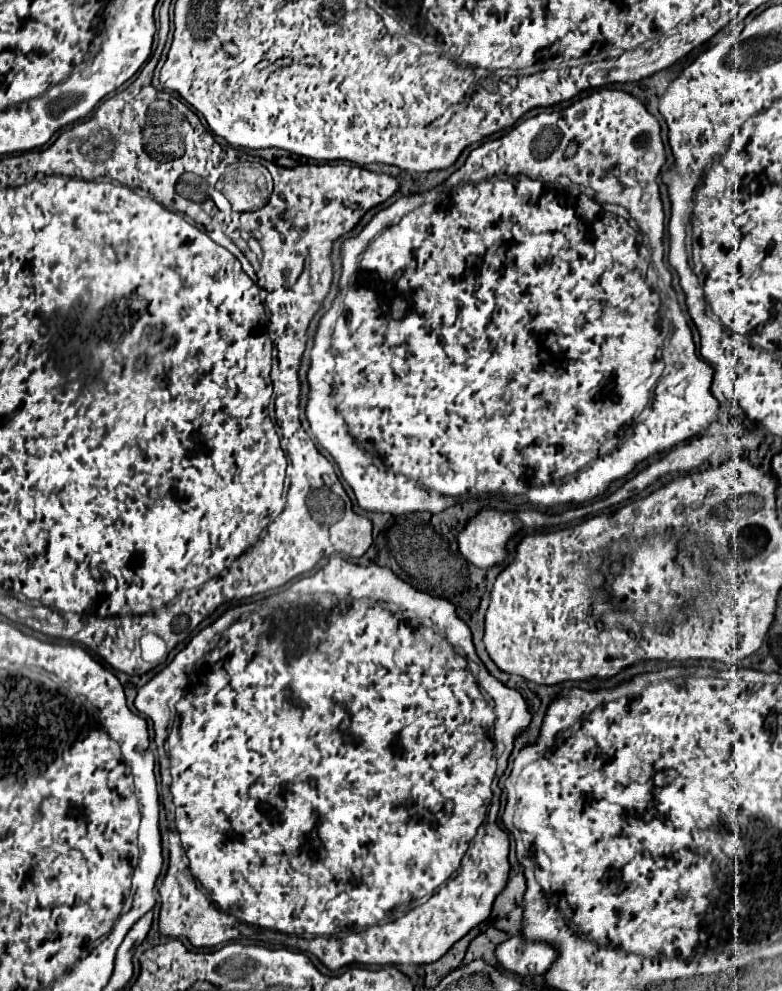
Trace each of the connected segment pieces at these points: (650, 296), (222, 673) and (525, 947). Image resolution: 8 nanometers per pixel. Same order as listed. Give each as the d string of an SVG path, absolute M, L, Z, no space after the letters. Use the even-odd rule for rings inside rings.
M603 88L603 90L595 90L593 94L589 94L589 96L581 98L581 100L577 100L577 102L569 104L569 106L563 108L563 110L541 112L541 114L529 118L529 120L517 122L513 128L509 128L503 136L499 136L499 138L495 138L495 140L485 140L481 146L477 146L477 148L467 156L465 164L457 170L457 176L461 178L461 182L457 182L457 186L449 186L449 184L447 184L447 186L437 186L437 188L433 188L433 190L429 190L429 192L425 192L425 194L407 194L407 196L399 196L399 198L397 198L389 208L379 210L379 212L369 220L369 224L363 226L363 230L361 230L359 234L355 234L355 236L347 236L347 238L341 242L342 273L338 284L339 294L337 294L337 300L333 300L333 306L331 306L331 308L323 314L323 318L319 320L319 326L317 326L317 332L315 332L315 338L313 338L311 362L309 362L309 370L307 370L307 380L309 380L309 400L307 400L305 416L307 416L309 424L311 424L311 432L313 432L315 440L317 440L317 442L319 442L319 444L329 452L329 456L337 462L337 466L339 466L339 470L341 470L341 476L343 476L345 482L353 488L359 508L363 508L365 512L381 512L381 514L391 514L391 516L413 514L413 512L439 514L439 512L443 512L445 508L455 506L455 504L459 502L457 498L467 500L469 496L487 494L487 492L493 492L493 494L505 494L507 498L521 498L521 496L525 496L525 502L527 502L527 504L533 504L533 506L539 506L539 508L555 508L555 506L565 506L565 504L581 504L581 502L585 502L585 500L593 500L593 498L601 496L603 492L607 492L609 486L611 486L615 480L625 478L627 474L631 474L631 472L635 470L635 466L641 464L643 460L647 460L649 456L655 456L655 454L661 454L661 452L671 450L671 448L677 446L679 442L685 442L685 440L689 440L689 438L693 438L693 436L705 432L705 430L711 426L711 422L717 420L719 402L717 402L717 398L713 396L713 390L711 390L711 384L713 384L713 368L711 368L705 360L701 360L701 358L697 356L697 352L695 352L695 342L693 342L693 336L691 336L691 328L687 326L687 318L685 318L685 314L681 312L679 302L677 302L675 298L669 298L669 302L667 302L669 310L665 312L665 314L671 318L671 324L673 324L675 330L673 330L671 338L665 342L667 328L663 328L663 322L661 322L661 298L659 298L659 292L657 292L657 280L659 280L659 290L661 290L661 292L673 292L673 286L671 286L671 270L669 270L669 266L667 266L665 260L663 260L665 212L663 212L661 192L659 192L659 184L657 184L657 176L659 176L661 168L665 166L665 162L667 162L667 156L665 156L665 148L663 148L661 134L659 134L659 122L657 122L657 120L647 112L645 104L643 104L639 98L635 98L635 96L631 96L631 94L623 92L623 90ZM561 174L569 176L569 178L571 178L573 182L577 182L577 184L591 186L591 188L595 190L595 198L597 198L599 202L597 202L595 198L583 194L583 192L581 192L579 188L575 188L575 186L573 186L573 188L565 188L565 186L559 184L559 182L541 182L541 180L553 180L555 176L561 176ZM605 202L621 204L621 206L625 206L625 208L631 212L631 218L635 218L635 220L639 222L641 232L643 232L645 236L649 236L649 248L651 248L653 262L651 262L651 258L649 258L649 248L647 248L647 244L643 242L641 232L639 232L637 228L633 228L625 218L621 218L621 216L617 216L617 214L611 214L611 212L603 210L601 204L605 204ZM371 354L387 354L389 358L371 360ZM653 390L655 390L655 400L653 400L651 408L645 410L645 406L647 406L647 404L651 402L651 398L653 398ZM363 434L365 434L365 436L371 434L371 438L375 440L377 454L381 454L381 458L377 458L377 454L369 454L369 450L365 450L365 446L361 446L361 442L363 442Z
M329 556L329 562L327 562L327 566L323 566L323 568L319 568L315 574L311 574L311 576L303 576L303 578L299 578L297 582L293 582L287 590L283 590L283 592L279 592L279 594L273 594L273 596L269 596L269 598L265 598L265 600L261 600L261 602L257 602L257 604L251 604L251 606L245 606L245 610L249 610L251 608L251 616L249 618L245 618L243 620L243 610L241 608L233 608L233 610L229 610L229 612L225 612L215 624L211 624L209 628L202 629L199 634L196 634L181 650L175 658L173 658L173 662L169 664L169 666L165 666L159 674L155 674L141 690L139 690L139 694L137 694L137 698L135 698L135 708L143 714L143 716L147 716L147 718L151 718L153 720L153 728L155 728L155 742L165 742L165 738L167 738L167 724L169 724L169 716L173 720L173 724L171 724L171 728L169 728L169 738L167 738L167 752L169 752L169 756L165 754L165 750L163 750L163 746L159 748L159 766L161 766L161 798L163 798L163 806L167 808L167 816L169 816L169 822L173 824L173 816L171 816L171 810L173 810L173 804L175 804L175 816L177 816L177 830L181 832L181 840L179 840L179 834L177 834L177 830L175 830L175 826L173 826L173 836L169 838L169 850L171 850L171 858L169 858L169 870L167 870L167 874L165 874L165 878L163 878L163 882L161 882L161 886L159 886L159 894L161 894L161 914L159 914L159 932L163 934L163 936L173 936L173 938L187 938L193 946L197 946L197 948L205 948L205 946L217 946L217 944L227 944L227 942L233 942L233 940L239 940L241 938L241 932L239 932L239 928L237 928L237 920L233 918L233 916L229 916L229 914L235 914L241 922L247 922L247 924L253 924L253 926L259 926L259 928L269 928L269 930L273 930L273 928L277 928L279 932L285 932L285 934L297 934L297 936L287 936L285 938L285 946L289 946L289 948L301 948L301 950L307 950L307 952L313 952L327 968L331 968L331 970L339 970L339 968L343 968L343 966L349 966L349 964L381 964L381 966L385 966L385 964L393 964L393 966L399 966L399 964L429 964L429 962L433 962L433 960L439 960L457 940L461 940L471 928L475 928L475 926L479 926L483 920L487 920L489 918L489 914L491 914L491 904L493 904L493 900L495 900L495 896L499 894L499 890L491 890L491 892L487 892L487 906L465 906L465 902L463 900L457 900L457 898L441 898L443 894L439 892L433 892L439 884L443 884L455 870L457 870L457 866L459 866L459 862L461 862L461 858L463 858L463 854L465 854L465 850L467 850L467 846L469 846L469 842L473 840L473 836L475 836L475 832L477 832L477 828L483 824L483 820L485 820L485 810L487 810L487 804L491 802L491 796L493 796L493 792L491 792L491 782L493 782L493 776L495 776L495 744L493 744L493 706L485 700L485 696L481 694L481 690L477 690L477 680L475 680L475 676L469 672L469 666L467 666L467 662L465 662L465 658L477 658L477 654L475 654L475 646L473 646L473 638L471 638L471 630L469 630L469 626L461 620L461 618L457 618L457 614L455 614L455 606L451 606L451 602L447 602L447 600L443 600L443 598L433 598L433 596L429 596L429 594L425 594L425 592L419 592L419 590L415 590L413 586L409 586L407 582L403 582L401 578L397 578L389 568L381 568L381 566L377 566L377 564L369 564L369 566L357 566L357 564L351 564L351 562L347 562L347 560L343 560L341 556ZM177 704L177 711L176 712L169 712L169 707L172 707L176 710ZM277 704L285 704L285 706L281 706L277 712L279 712L279 718L275 720L275 706ZM260 810L269 810L269 819L267 816L260 816ZM189 868L191 868L191 872L193 872L193 876L199 880L199 884L203 886L203 888L207 888L209 890L209 894L211 894L211 898L213 898L213 902L223 910L223 912L229 912L229 914L223 914L221 910L217 910L217 906L215 904L209 904L207 902L207 896L201 892L201 888L199 888L199 884L193 880L193 876L191 876L191 872L189 872ZM427 894L433 894L425 904L421 904L421 906L417 906ZM397 914L403 914L401 918L395 918L395 920L391 920L391 922L387 922L387 924L381 924L381 926L375 926L375 924L379 924L381 920L387 920L387 918L391 918L391 916L397 916ZM219 918L227 918L231 924L227 926L225 922L221 922L219 924ZM345 928L367 928L367 930L363 930L363 932L350 932L344 938L339 939L338 936L333 936L333 934L341 934L341 932L347 932Z
M509 938L495 950L497 962L515 974L543 974L555 960L555 948L543 942L525 942L521 938Z

